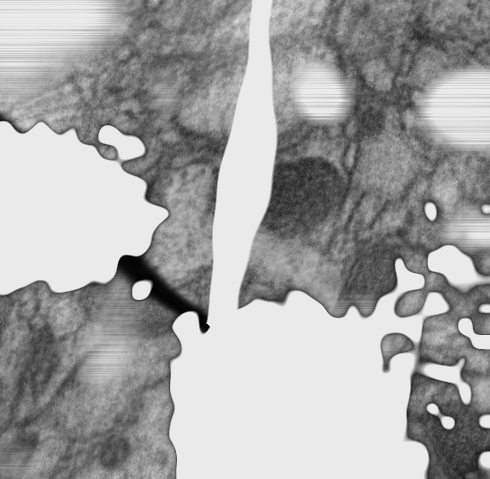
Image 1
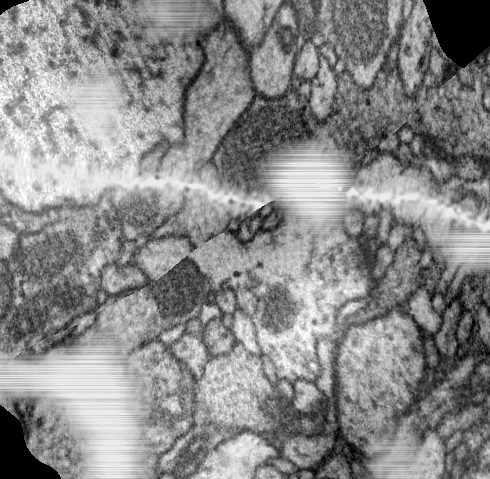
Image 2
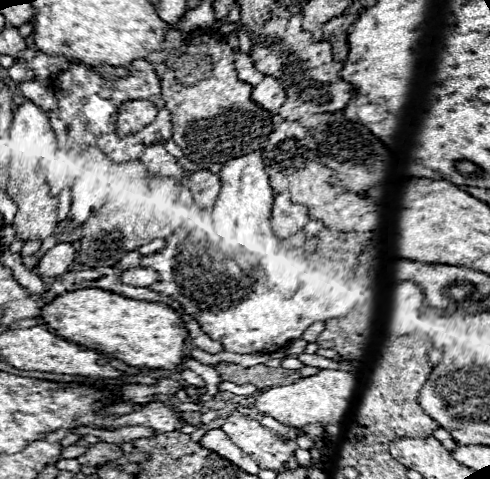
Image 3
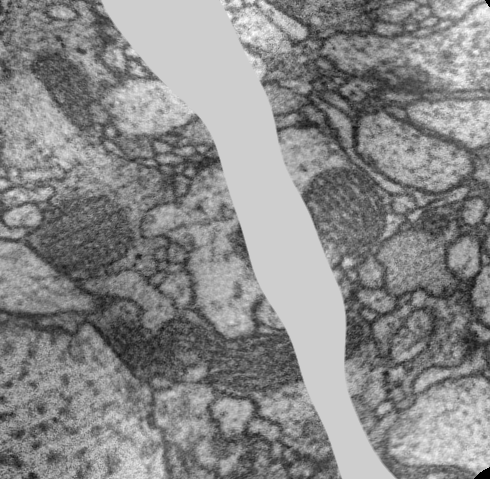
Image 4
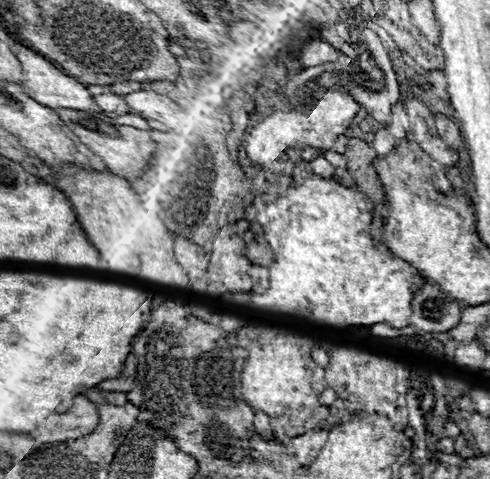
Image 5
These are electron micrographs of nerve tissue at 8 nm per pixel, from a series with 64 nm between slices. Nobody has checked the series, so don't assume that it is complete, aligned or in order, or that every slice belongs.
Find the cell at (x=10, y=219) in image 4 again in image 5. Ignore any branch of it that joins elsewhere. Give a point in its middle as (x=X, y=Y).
(x=112, y=103)

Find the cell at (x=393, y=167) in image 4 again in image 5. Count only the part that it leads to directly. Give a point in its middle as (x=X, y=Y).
(x=432, y=227)

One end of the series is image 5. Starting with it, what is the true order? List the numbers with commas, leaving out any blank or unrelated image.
5, 2, 1, 3, 4

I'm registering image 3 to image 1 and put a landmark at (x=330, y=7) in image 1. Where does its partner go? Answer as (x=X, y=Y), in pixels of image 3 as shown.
(x=9, y=332)

